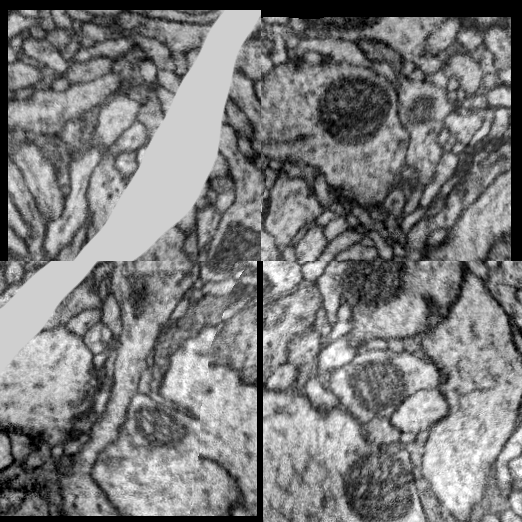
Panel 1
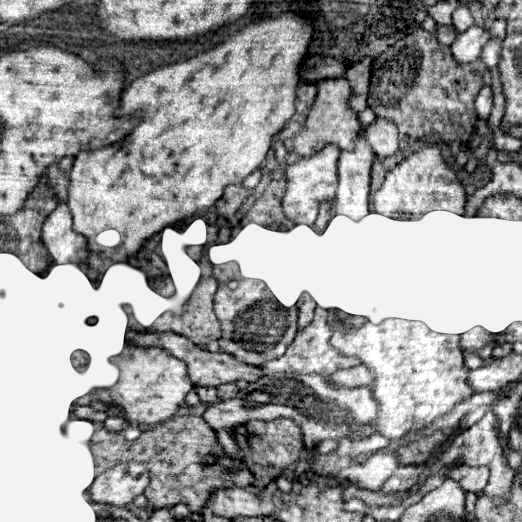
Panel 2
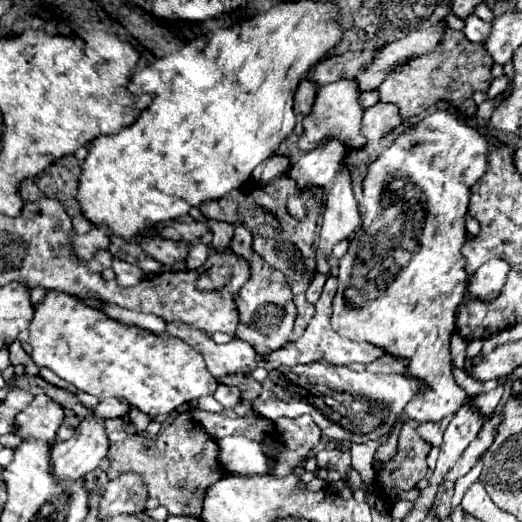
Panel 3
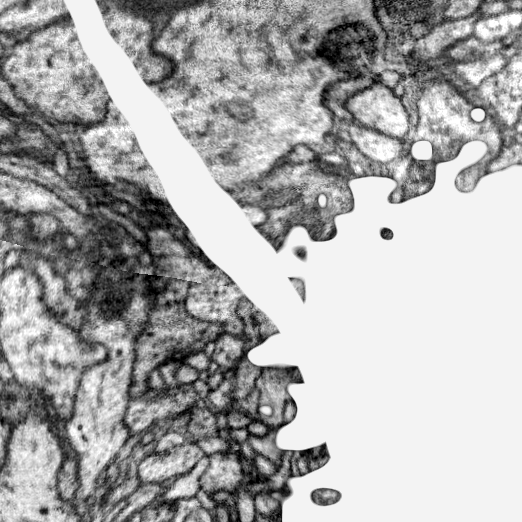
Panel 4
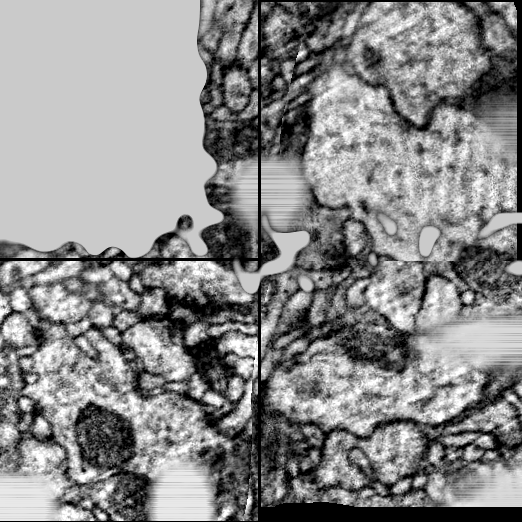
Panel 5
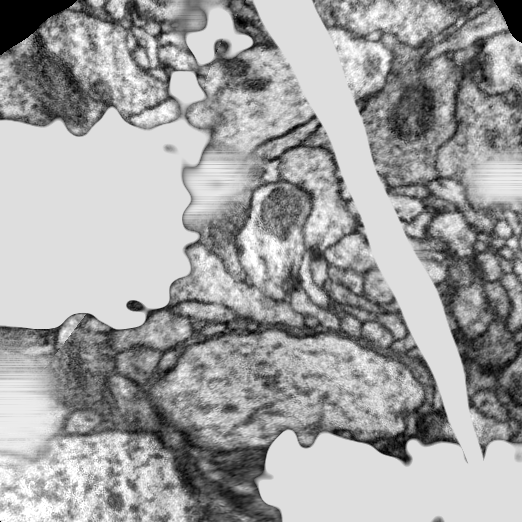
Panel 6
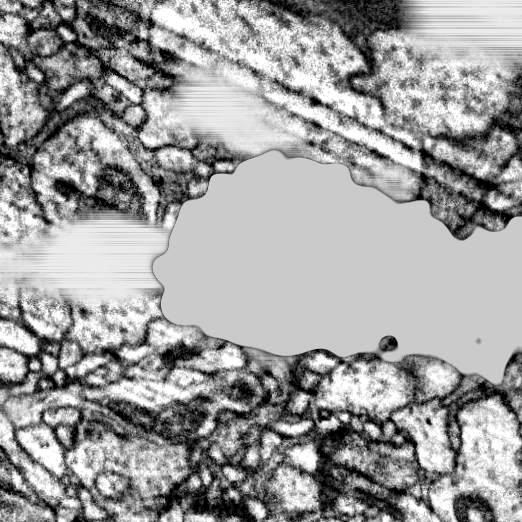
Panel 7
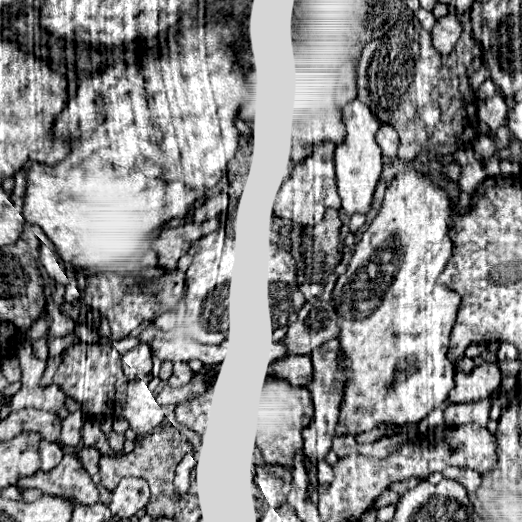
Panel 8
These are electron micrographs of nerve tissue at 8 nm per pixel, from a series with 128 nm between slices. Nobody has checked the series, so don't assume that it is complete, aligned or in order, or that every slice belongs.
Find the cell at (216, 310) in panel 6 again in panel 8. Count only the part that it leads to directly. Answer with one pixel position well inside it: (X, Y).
(221, 202)

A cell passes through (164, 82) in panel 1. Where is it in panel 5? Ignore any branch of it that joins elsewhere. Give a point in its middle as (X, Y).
(98, 276)

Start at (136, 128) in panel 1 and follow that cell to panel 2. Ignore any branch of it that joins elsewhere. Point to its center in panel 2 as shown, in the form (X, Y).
(209, 368)

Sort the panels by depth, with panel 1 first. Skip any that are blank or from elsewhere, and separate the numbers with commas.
1, 5, 4, 7, 3, 2, 8, 6

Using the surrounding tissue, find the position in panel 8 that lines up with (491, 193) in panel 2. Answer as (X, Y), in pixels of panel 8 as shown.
(490, 181)

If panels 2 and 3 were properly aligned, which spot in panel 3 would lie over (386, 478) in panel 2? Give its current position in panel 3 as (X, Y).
(387, 466)

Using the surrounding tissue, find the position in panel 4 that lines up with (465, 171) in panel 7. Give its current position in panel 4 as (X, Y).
(32, 157)

